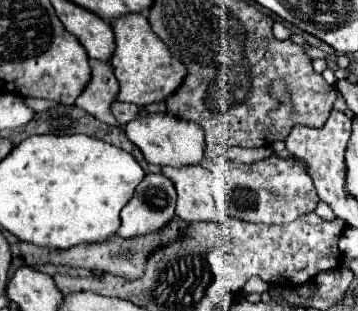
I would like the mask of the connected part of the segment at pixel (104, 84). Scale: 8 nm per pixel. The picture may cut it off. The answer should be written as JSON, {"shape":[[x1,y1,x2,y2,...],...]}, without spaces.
{"shape":[[90,59,90,67,92,67,92,79,76,99,76,105,104,123,120,127,110,113,110,105,118,95,118,81,114,77,112,65,106,61]]}

